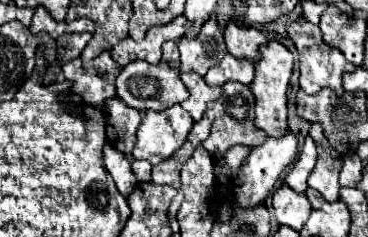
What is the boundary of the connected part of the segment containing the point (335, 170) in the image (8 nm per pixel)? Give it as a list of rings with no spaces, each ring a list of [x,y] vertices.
[[[319,123],[311,125],[309,135],[317,145],[317,165],[309,175],[309,187],[317,189],[329,203],[333,203],[339,199],[341,155],[329,145],[323,127],[319,127]]]

